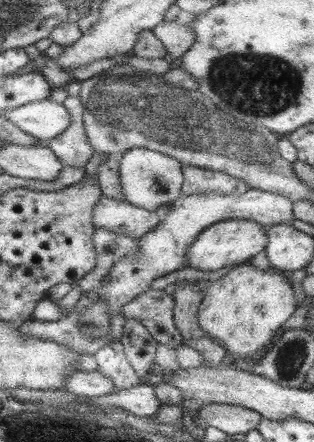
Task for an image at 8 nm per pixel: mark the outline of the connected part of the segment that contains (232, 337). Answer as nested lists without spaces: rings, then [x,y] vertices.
[[[250,261],[235,265],[204,290],[197,311],[200,327],[236,359],[266,350],[296,309],[296,296],[287,278],[288,274],[272,269],[258,270]]]

